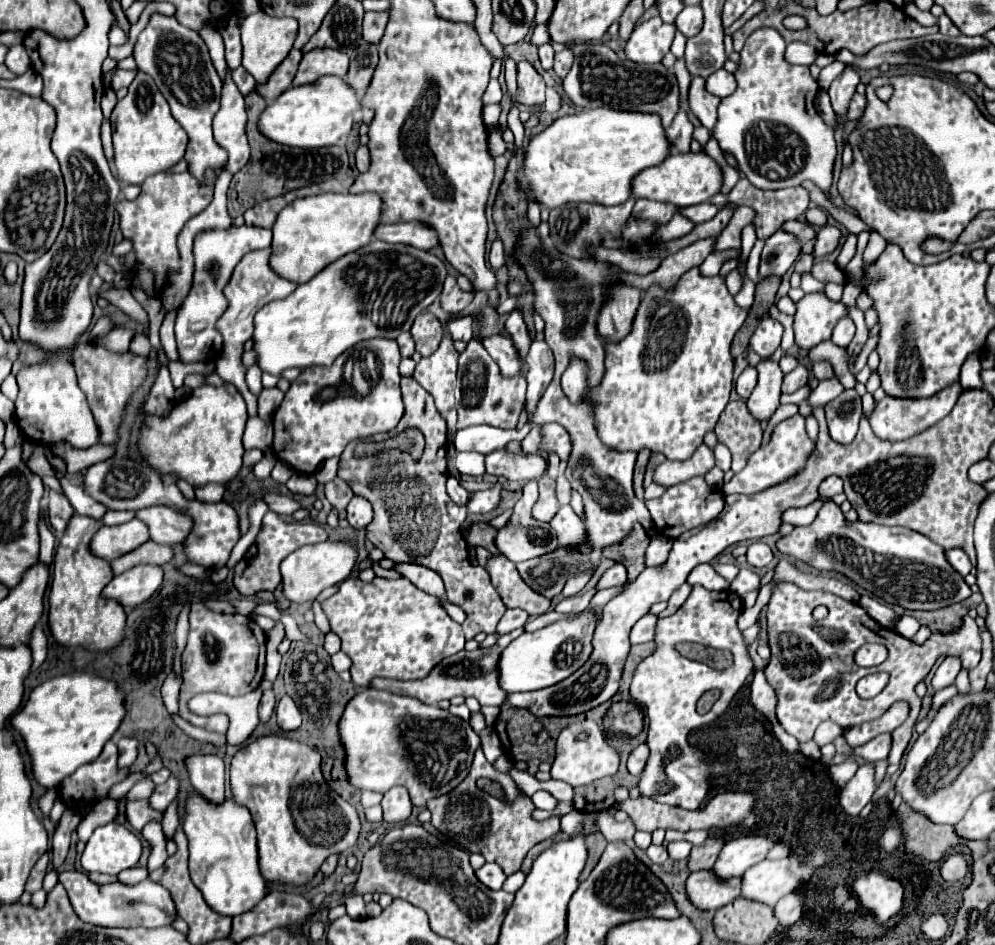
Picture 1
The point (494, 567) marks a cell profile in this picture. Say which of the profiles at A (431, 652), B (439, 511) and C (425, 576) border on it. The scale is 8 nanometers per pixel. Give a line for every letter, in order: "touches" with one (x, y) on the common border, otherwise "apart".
A: apart
B: touches (496, 589)
C: apart

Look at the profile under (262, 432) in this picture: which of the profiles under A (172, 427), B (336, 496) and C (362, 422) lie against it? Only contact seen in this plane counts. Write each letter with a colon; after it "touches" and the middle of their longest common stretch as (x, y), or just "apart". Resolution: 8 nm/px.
A: touches (242, 435)
B: apart
C: touches (273, 433)

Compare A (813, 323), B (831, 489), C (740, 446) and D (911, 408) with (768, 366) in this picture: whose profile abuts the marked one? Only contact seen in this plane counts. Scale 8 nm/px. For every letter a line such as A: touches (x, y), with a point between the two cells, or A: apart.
A: apart
B: apart
C: touches (750, 412)
D: apart

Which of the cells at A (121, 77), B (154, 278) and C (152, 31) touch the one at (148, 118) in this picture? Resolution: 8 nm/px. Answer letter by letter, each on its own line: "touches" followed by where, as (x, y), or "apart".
A: touches (133, 79)
B: touches (152, 176)
C: touches (169, 108)

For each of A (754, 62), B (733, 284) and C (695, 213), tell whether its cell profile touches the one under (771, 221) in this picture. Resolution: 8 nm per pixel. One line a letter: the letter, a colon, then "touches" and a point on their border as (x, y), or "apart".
A: touches (769, 190)
B: apart
C: touches (714, 204)

